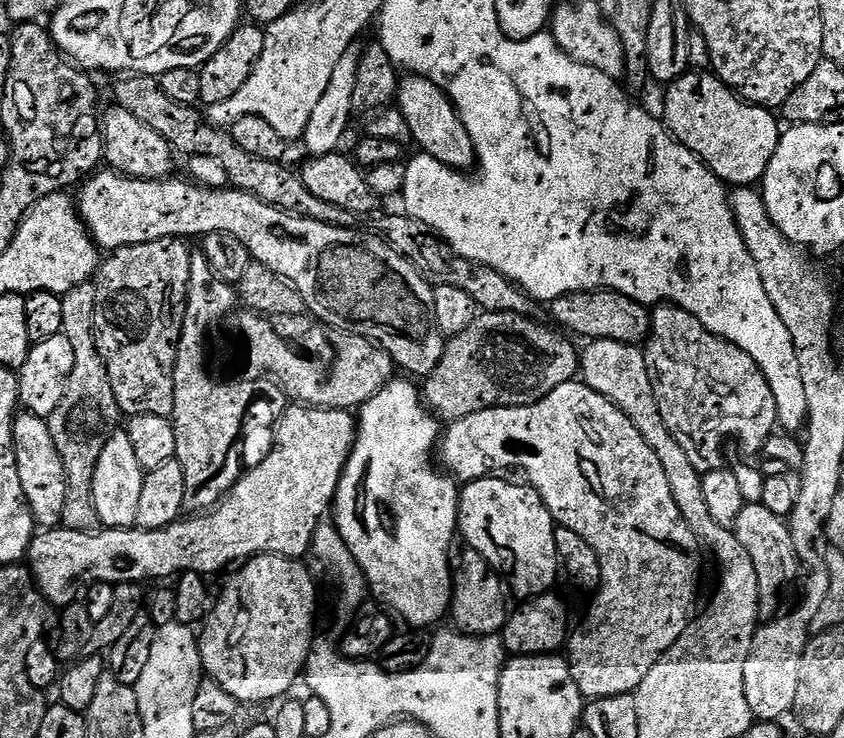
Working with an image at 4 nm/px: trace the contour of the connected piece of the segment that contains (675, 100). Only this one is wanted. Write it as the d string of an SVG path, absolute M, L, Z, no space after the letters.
M689 71L687 74L680 76L671 84L667 85L666 92L668 97L664 100L664 116L662 115L663 123L666 125L669 132L672 133L675 139L679 140L681 144L685 144L687 148L692 151L703 164L709 168L711 172L718 177L719 180L724 181L728 186L756 186L761 183L766 174L766 170L770 166L770 158L774 158L774 150L778 146L782 135L782 127L780 128L781 121L775 120L773 113L767 108L761 108L759 104L750 104L747 100L741 100L731 88L727 88L715 74L709 74L707 71L695 72Z

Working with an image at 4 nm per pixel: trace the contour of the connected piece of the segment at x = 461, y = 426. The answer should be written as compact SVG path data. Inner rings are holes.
M571 380L558 386L558 390L546 394L546 398L542 398L536 404L527 404L521 408L491 408L482 410L478 414L470 414L461 420L451 421L443 433L442 448L443 444L445 464L443 467L460 482L479 480L489 475L488 464L493 464L496 468L521 468L528 475L527 483L536 489L537 494L544 499L545 506L552 511L552 518L557 525L574 530L574 534L581 536L594 549L596 555L600 557L602 580L603 584L605 583L604 592L597 594L596 601L593 602L592 609L588 612L588 621L585 622L584 629L581 632L573 631L571 633L570 643L566 648L566 659L572 666L574 682L578 682L580 692L589 701L612 697L624 698L628 696L627 692L635 693L664 653L669 652L686 635L697 615L696 595L700 592L702 541L692 533L692 528L678 510L678 502L674 502L674 494L670 490L666 470L662 470L662 462L658 462L658 454L648 445L646 438L642 438L642 434L636 429L634 422L630 422L630 418L621 408L614 406L602 394L595 392L589 384Z

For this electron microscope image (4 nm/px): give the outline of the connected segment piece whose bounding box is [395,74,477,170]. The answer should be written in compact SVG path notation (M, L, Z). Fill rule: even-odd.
M405 75L403 79L399 81L395 103L400 109L402 118L406 118L406 126L410 130L414 144L420 147L417 149L419 149L423 155L434 158L438 162L442 162L447 168L472 170L477 167L476 147L470 138L470 134L466 130L466 126L462 122L462 118L457 114L456 108L451 100L449 100L447 94L445 94L437 84L430 82L427 76Z

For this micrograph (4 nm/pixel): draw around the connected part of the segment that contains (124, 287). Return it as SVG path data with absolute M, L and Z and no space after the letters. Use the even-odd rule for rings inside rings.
M180 238L167 240L155 240L129 248L117 248L111 253L112 256L103 261L98 269L98 275L94 280L94 287L98 294L96 313L94 314L94 326L96 327L96 350L102 354L104 368L109 371L113 382L114 397L117 398L118 406L125 417L131 418L142 414L158 414L159 416L171 417L174 410L174 366L176 355L180 345L180 335L184 329L184 311L188 309L188 283L190 282L190 262L192 252L187 248L185 241Z

